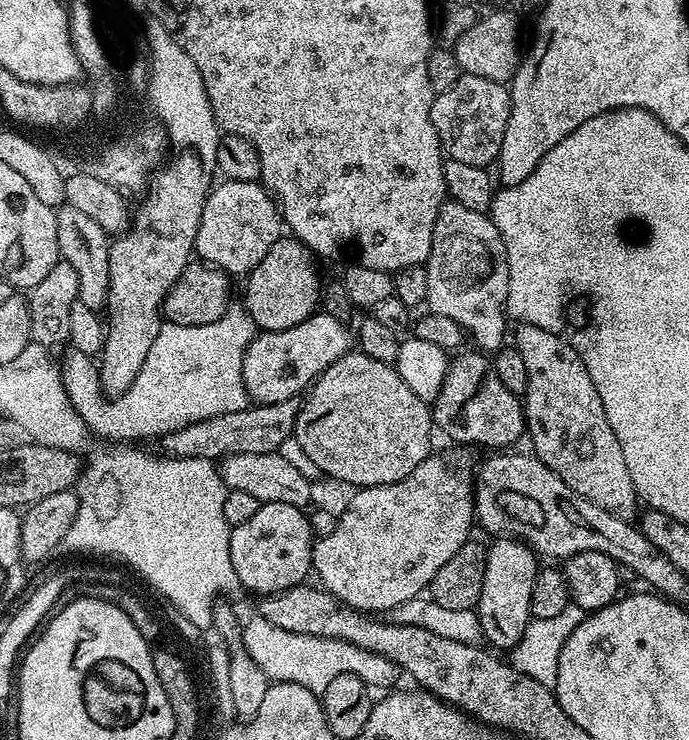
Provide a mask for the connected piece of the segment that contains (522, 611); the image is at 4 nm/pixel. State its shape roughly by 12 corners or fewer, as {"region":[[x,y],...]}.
{"region":[[491,543],[474,611],[493,649],[515,648],[532,620],[538,557]]}

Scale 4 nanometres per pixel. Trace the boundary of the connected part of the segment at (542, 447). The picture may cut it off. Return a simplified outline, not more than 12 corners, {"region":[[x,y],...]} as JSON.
{"region":[[517,323],[537,460],[635,521],[626,457],[574,344]]}

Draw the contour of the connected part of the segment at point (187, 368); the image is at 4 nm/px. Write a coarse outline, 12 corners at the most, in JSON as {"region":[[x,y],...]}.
{"region":[[243,306],[161,323],[130,390],[106,402],[68,356],[74,410],[104,442],[159,438],[249,407]]}

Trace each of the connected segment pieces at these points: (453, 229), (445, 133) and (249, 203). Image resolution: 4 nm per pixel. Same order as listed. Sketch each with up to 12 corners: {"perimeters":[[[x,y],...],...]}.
{"perimeters":[[[449,199],[427,307],[505,347],[508,256],[491,215]],[[461,74],[433,95],[447,159],[488,168],[510,122],[507,83]],[[263,183],[206,198],[194,252],[244,278],[281,236]]]}

